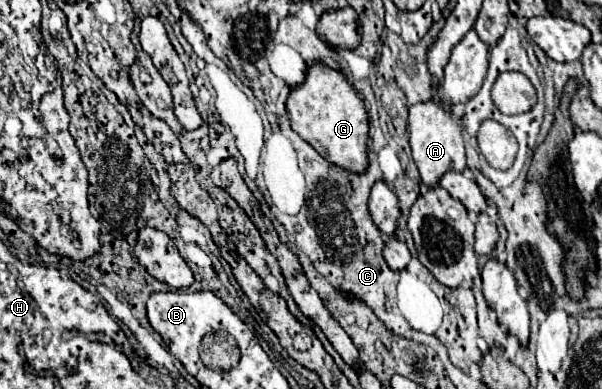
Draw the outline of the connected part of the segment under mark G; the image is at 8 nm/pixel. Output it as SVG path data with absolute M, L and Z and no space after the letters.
M321 63L309 65L305 81L293 87L287 97L287 113L291 129L299 133L321 157L353 173L363 173L367 169L367 111L357 91L339 69Z

